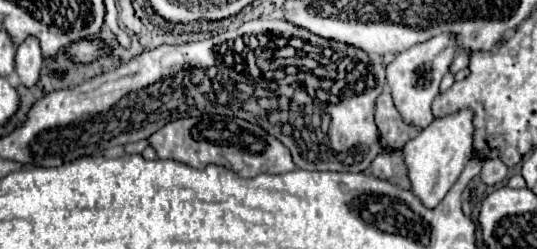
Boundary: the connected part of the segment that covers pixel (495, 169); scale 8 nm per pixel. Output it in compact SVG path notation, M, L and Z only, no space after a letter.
M494 158L494 160L484 160L480 178L482 178L482 182L488 184L488 186L500 184L500 182L506 178L506 166L504 166L504 162L498 160L498 158Z

